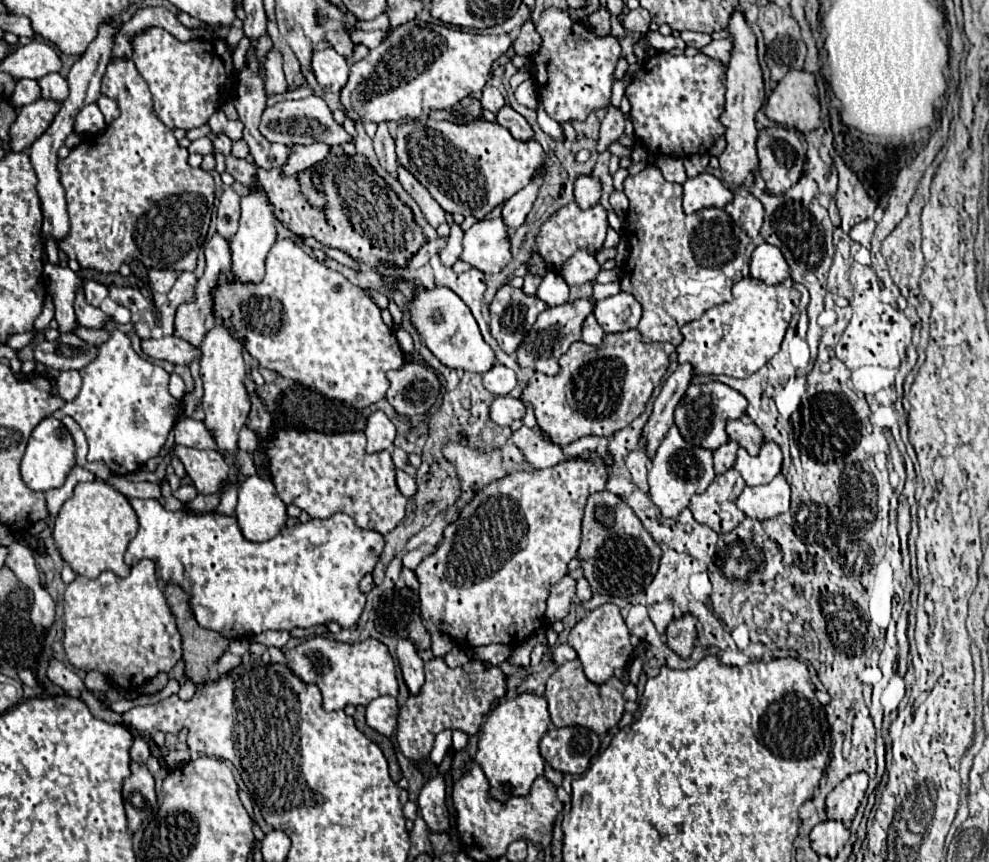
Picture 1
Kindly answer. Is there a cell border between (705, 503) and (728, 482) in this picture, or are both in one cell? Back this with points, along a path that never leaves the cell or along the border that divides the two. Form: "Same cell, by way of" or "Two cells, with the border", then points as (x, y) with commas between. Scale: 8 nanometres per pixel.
Same cell, by way of (717, 491)

